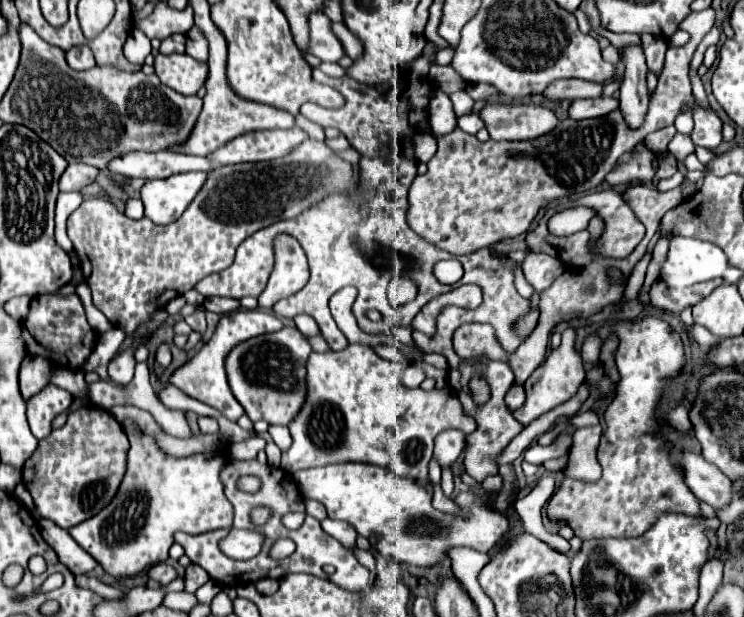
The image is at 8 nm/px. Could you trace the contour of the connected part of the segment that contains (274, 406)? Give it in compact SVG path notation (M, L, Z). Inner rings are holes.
M282 328L272 334L256 336L238 344L228 354L228 384L252 422L266 420L268 424L288 426L300 414L300 408L308 396L306 362L310 354L312 346L298 328Z

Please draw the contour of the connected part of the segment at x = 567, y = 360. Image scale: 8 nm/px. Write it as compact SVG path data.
M568 328L562 332L562 344L560 348L552 350L548 354L548 358L544 360L542 366L538 366L532 376L526 380L524 384L524 390L526 390L526 404L514 412L514 418L520 420L520 424L528 426L532 420L536 420L540 414L556 408L558 404L570 400L578 388L582 386L584 382L584 368L582 368L582 358L580 358L580 352L576 350L574 346L574 328Z

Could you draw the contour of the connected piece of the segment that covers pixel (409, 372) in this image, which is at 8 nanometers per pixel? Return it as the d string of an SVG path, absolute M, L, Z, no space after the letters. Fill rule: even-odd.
M408 366L408 368L404 370L404 378L402 378L402 382L404 382L406 386L416 388L416 386L420 386L422 380L424 380L424 372L422 372L420 368L416 368L416 366Z

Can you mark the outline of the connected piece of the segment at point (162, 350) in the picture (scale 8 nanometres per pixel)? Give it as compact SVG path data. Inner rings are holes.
M166 343L160 345L156 352L155 359L163 368L166 368L170 365L172 361L172 353L169 346Z

